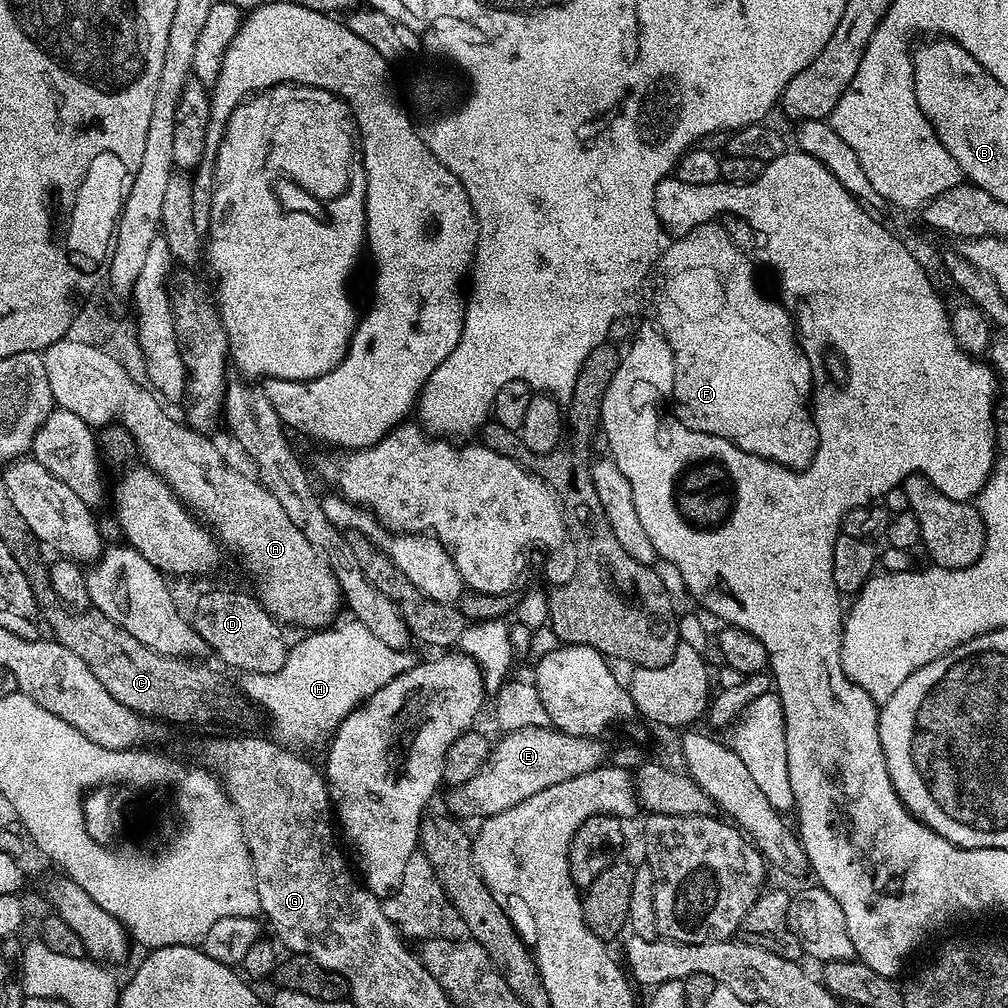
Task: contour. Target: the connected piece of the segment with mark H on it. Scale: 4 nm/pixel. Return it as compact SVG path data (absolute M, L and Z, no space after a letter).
M357 620L330 626L307 633L302 640L289 647L281 669L269 674L245 673L242 677L243 695L251 702L258 702L269 714L272 722L271 737L284 747L308 746L327 737L337 726L361 704L373 696L382 686L399 674L410 670L418 662L407 649L388 646L379 641L366 626Z

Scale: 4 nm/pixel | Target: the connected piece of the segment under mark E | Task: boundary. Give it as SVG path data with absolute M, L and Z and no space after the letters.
M551 727L546 728L527 728L526 730L514 730L513 732L503 733L499 737L501 740L491 745L486 762L478 770L478 774L474 774L474 778L470 778L464 784L453 787L452 792L452 808L456 812L461 812L464 816L476 816L475 818L483 818L485 816L493 816L502 810L510 810L510 806L518 806L518 802L526 802L526 798L530 798L530 794L538 794L538 790L546 790L546 786L558 786L558 782L566 782L578 778L582 774L586 774L590 770L601 767L606 760L606 752L604 756L604 740L594 736L571 736L565 732L558 732Z

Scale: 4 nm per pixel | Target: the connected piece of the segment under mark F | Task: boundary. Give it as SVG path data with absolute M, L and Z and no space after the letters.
M722 226L698 227L692 229L688 240L684 244L678 244L672 248L668 256L664 256L662 266L662 317L661 324L668 332L668 338L675 348L676 362L676 406L670 411L678 422L682 422L692 432L710 434L718 438L726 438L739 452L748 452L751 456L760 456L764 460L771 460L773 465L782 468L799 470L808 468L814 462L816 451L820 445L816 422L812 419L810 401L814 391L814 366L808 360L804 349L800 347L798 328L794 323L794 317L787 307L779 299L771 300L762 289L756 285L756 272L748 261L749 253L733 242L730 234Z

